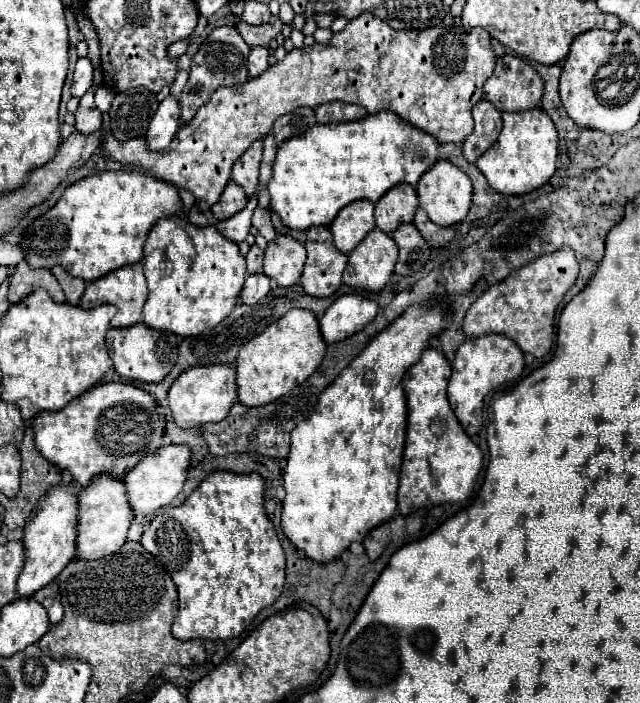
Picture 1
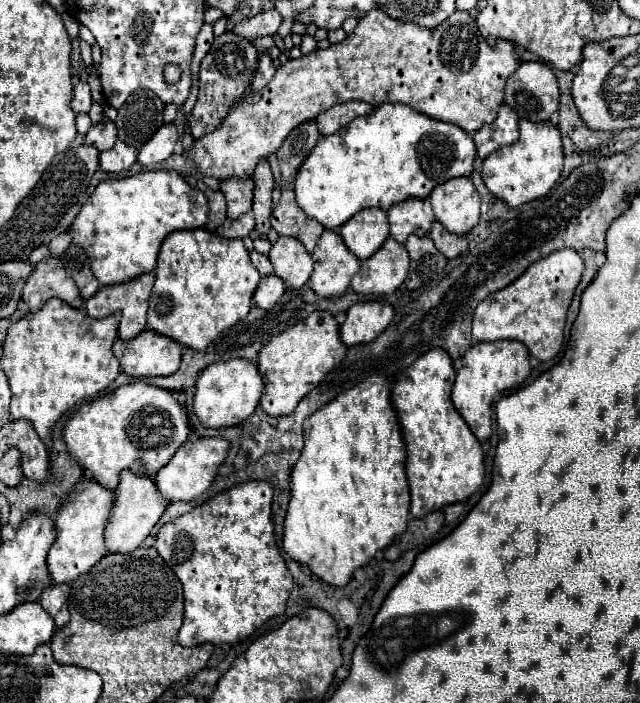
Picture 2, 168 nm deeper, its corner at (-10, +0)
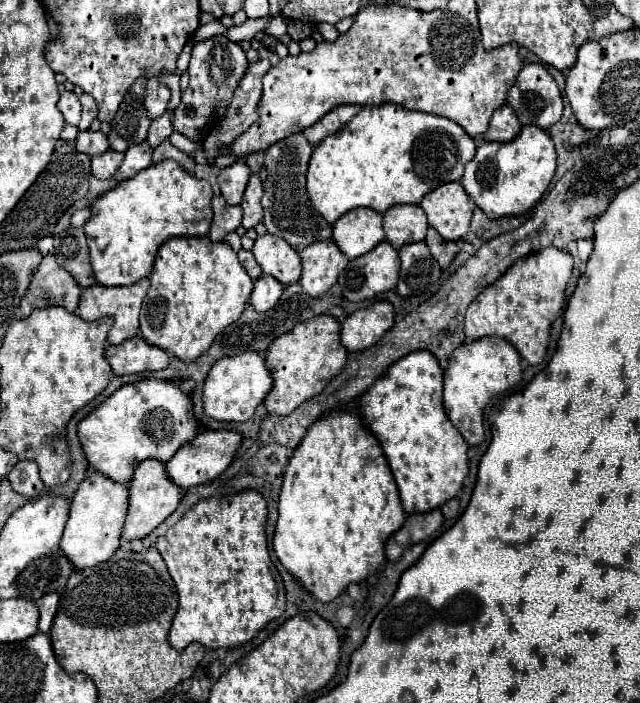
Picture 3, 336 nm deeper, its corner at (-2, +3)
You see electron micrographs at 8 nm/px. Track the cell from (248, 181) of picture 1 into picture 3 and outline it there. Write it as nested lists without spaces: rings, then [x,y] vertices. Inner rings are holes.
[[[256,173],[250,175],[250,181],[248,181],[248,187],[246,187],[246,193],[244,193],[244,199],[240,203],[240,207],[244,209],[244,217],[242,217],[242,225],[246,229],[252,229],[256,227],[256,223],[262,221],[262,205],[260,205],[260,199],[262,199],[262,181]]]

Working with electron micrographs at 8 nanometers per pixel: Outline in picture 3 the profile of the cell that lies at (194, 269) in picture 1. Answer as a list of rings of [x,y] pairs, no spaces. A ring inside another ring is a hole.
[[[174,237],[168,239],[160,245],[156,261],[154,261],[154,269],[150,273],[150,291],[142,303],[142,311],[140,311],[140,335],[168,351],[170,355],[182,359],[182,361],[194,361],[196,357],[200,357],[210,343],[214,341],[214,337],[228,327],[230,323],[234,323],[242,311],[246,309],[246,303],[250,299],[254,281],[250,279],[250,275],[246,273],[246,269],[242,267],[242,263],[236,257],[236,251],[228,245],[228,243],[214,243],[208,237]]]

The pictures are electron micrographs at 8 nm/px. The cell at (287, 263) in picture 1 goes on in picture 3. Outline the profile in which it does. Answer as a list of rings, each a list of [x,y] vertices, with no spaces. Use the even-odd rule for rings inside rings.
[[[262,235],[254,241],[252,253],[264,273],[278,279],[282,285],[292,285],[300,279],[302,261],[300,255],[280,237]]]

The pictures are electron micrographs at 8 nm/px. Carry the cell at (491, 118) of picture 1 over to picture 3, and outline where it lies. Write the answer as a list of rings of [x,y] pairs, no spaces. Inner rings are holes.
[[[502,105],[502,109],[496,109],[492,119],[490,119],[490,127],[484,133],[484,141],[512,141],[518,135],[520,129],[520,121],[514,113],[514,109],[510,109],[510,105]]]

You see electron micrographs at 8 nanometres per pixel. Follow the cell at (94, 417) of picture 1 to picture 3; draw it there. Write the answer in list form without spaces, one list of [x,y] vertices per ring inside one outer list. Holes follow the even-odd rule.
[[[142,379],[142,383],[128,383],[106,397],[96,409],[92,409],[80,423],[78,423],[78,439],[88,463],[100,471],[102,475],[110,477],[118,483],[128,483],[134,465],[144,459],[158,459],[166,463],[178,447],[196,437],[198,423],[192,415],[192,401],[186,393],[182,393],[178,381],[160,381],[160,379]]]

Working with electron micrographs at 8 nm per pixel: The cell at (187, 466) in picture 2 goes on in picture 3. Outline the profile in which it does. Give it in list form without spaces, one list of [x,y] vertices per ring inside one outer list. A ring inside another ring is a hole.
[[[200,431],[192,441],[184,443],[178,453],[174,453],[174,457],[166,463],[166,473],[170,481],[184,491],[202,483],[210,483],[230,465],[240,441],[242,437],[234,431]]]

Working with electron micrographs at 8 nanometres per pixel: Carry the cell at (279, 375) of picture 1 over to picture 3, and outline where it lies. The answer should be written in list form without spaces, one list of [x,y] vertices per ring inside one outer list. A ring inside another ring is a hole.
[[[316,315],[276,337],[264,357],[274,379],[274,385],[264,399],[266,411],[270,415],[290,415],[298,405],[318,395],[326,383],[340,373],[346,363],[346,353],[348,351],[340,343],[340,323],[330,315]]]

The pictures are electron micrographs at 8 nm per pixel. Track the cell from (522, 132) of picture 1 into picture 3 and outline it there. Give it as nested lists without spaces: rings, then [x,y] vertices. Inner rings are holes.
[[[524,125],[518,137],[510,143],[482,143],[476,151],[476,157],[466,165],[466,173],[462,177],[462,185],[466,193],[474,199],[474,203],[490,217],[502,217],[502,215],[520,215],[532,209],[544,191],[548,189],[552,177],[556,171],[556,149],[550,139],[550,135],[544,129],[538,129],[536,125]]]

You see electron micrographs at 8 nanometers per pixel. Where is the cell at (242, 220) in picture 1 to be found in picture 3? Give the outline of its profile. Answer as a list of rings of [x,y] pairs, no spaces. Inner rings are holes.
[[[216,195],[212,199],[212,211],[214,211],[214,217],[212,217],[212,225],[210,225],[210,233],[208,237],[212,241],[224,241],[224,237],[232,231],[236,231],[236,227],[240,225],[242,221],[242,207],[240,205],[226,205],[226,201]]]

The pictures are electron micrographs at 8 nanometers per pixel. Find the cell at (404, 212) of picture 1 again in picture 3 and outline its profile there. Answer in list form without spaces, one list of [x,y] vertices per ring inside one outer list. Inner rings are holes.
[[[394,205],[384,213],[384,233],[386,241],[394,245],[394,249],[404,243],[424,241],[428,229],[426,213],[420,205]]]

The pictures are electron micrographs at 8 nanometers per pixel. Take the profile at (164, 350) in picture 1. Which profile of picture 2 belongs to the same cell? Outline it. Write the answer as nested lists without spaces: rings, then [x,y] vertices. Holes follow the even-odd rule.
[[[152,330],[140,332],[132,340],[116,340],[114,356],[128,376],[170,376],[180,366],[182,346]]]

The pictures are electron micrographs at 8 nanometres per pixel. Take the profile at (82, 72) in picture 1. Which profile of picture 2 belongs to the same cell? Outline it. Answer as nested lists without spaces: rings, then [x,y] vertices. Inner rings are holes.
[[[78,82],[74,86],[74,94],[72,94],[72,102],[70,108],[74,114],[88,114],[92,106],[92,98],[90,98],[90,88],[86,82]]]

